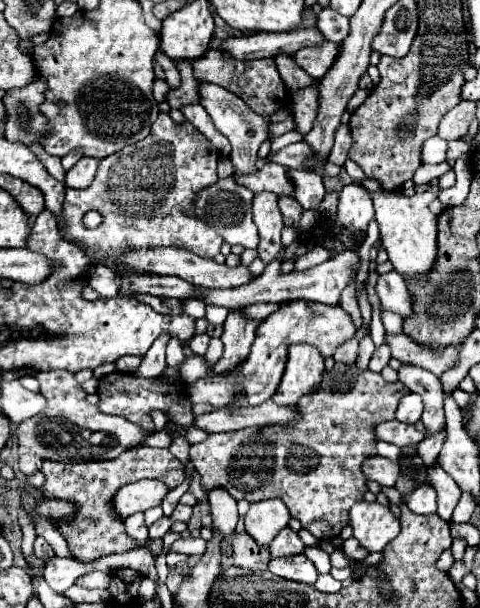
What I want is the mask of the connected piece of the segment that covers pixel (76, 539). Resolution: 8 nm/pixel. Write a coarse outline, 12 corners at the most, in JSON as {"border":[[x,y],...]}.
{"border":[[135,447],[101,463],[43,461],[45,499],[73,499],[59,527],[79,561],[135,539],[111,509],[117,487],[184,479],[169,449]]}

